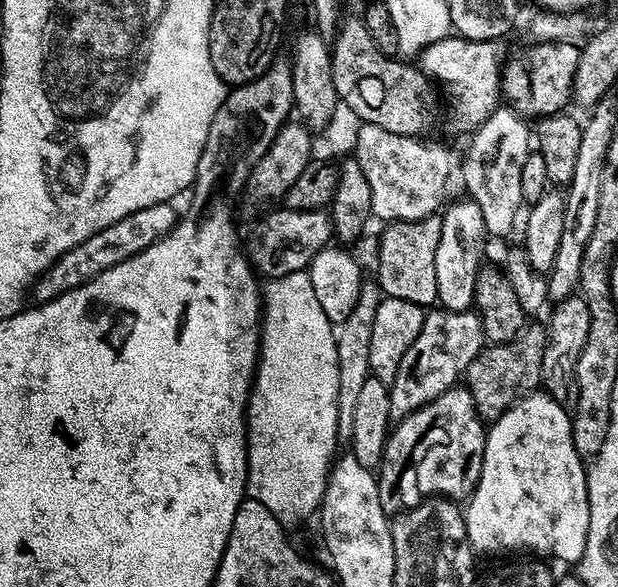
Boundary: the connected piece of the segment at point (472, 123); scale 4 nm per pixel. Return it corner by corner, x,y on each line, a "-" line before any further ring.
449,37
428,45
420,54
420,66
435,84
446,86
454,106
454,123
460,130
477,129
500,106
502,95
503,44
481,43
461,37

